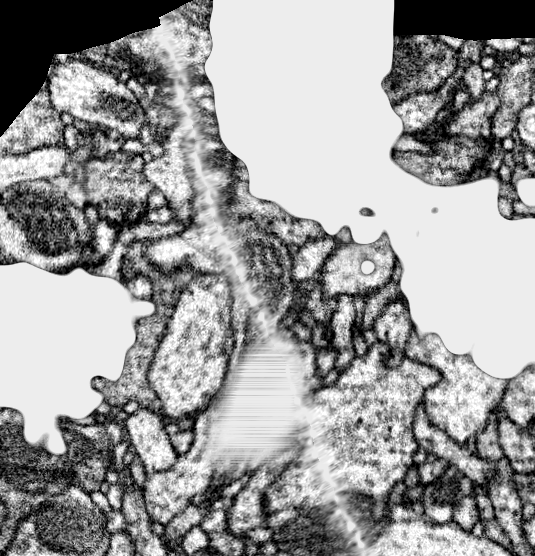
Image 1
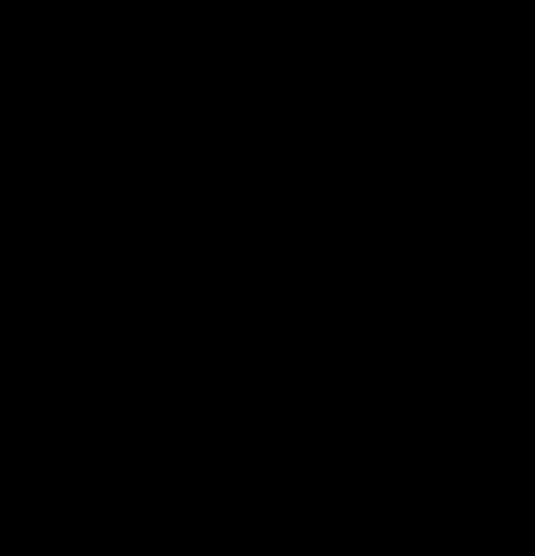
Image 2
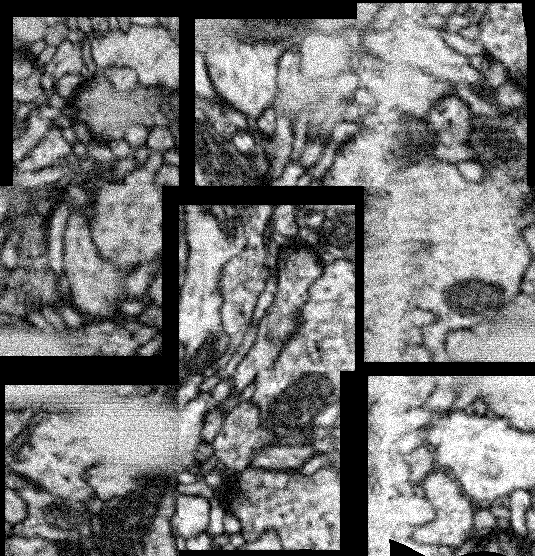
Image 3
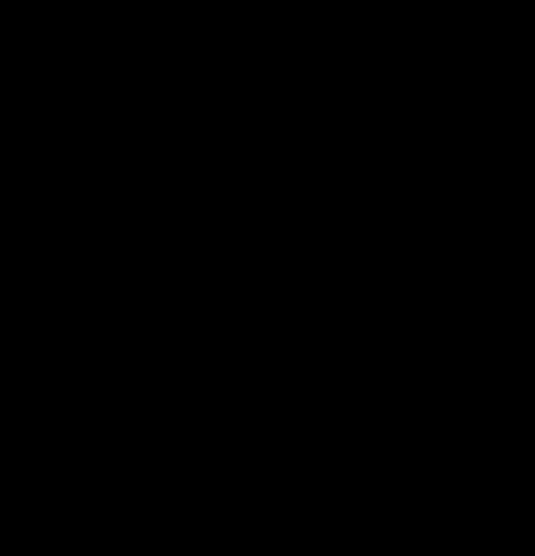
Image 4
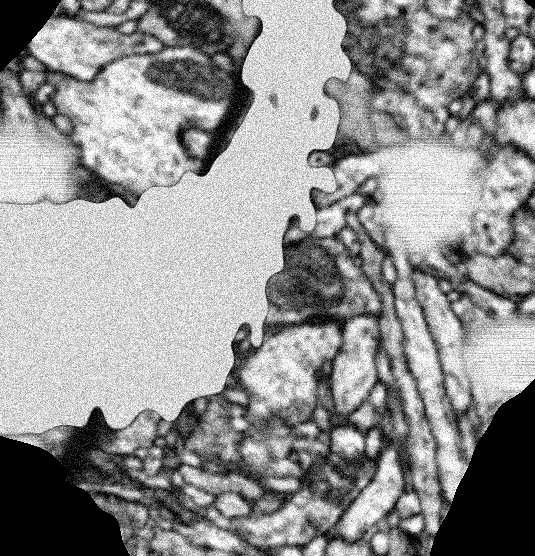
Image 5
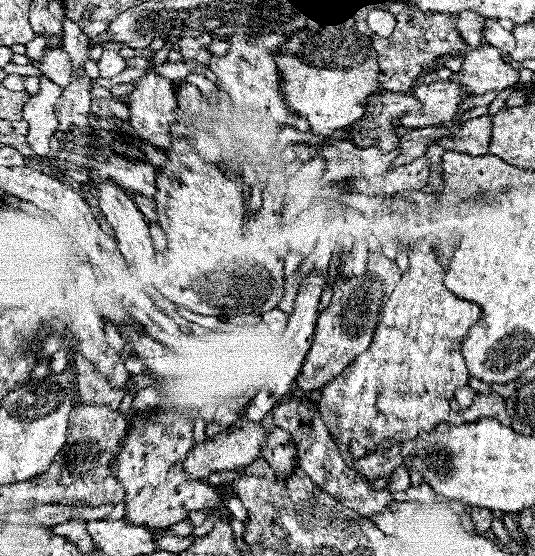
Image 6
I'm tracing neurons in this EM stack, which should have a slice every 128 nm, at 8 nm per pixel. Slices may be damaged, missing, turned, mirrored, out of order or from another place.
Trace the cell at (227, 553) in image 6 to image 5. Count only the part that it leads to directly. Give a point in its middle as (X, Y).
(522, 50)

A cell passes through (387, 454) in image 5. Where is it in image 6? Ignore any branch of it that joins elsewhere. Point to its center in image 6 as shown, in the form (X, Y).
(39, 115)

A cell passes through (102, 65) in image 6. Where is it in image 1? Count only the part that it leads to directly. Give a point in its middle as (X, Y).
(166, 172)

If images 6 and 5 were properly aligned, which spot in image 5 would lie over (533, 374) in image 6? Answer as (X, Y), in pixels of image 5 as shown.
(161, 40)

